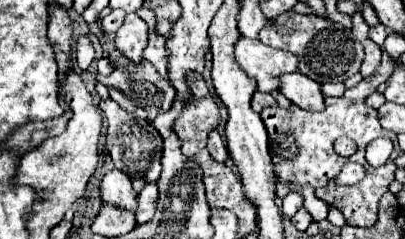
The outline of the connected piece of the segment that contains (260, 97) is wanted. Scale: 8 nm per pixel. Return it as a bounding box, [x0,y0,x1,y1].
[251,91,277,113]

